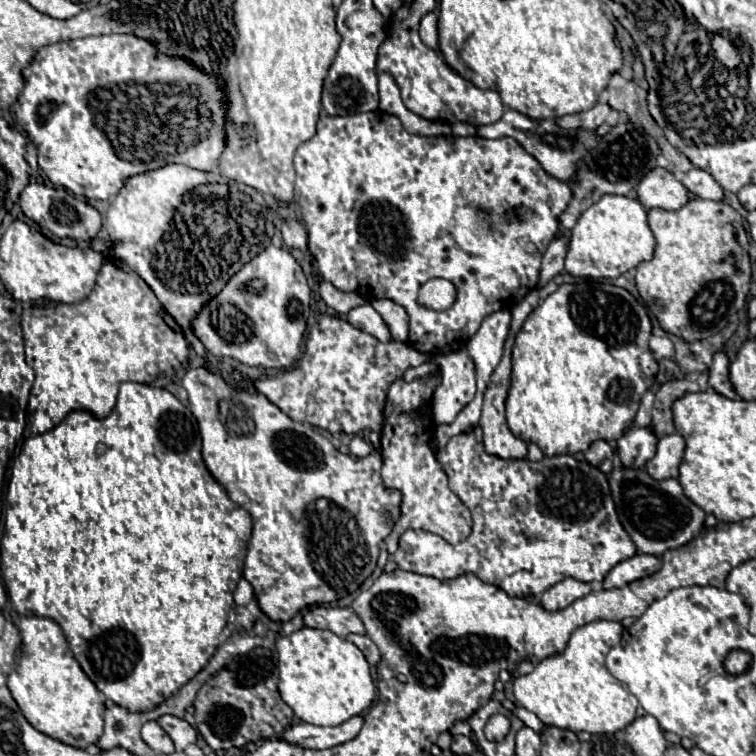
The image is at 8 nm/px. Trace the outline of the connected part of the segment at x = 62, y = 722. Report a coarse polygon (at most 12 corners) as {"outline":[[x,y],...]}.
{"outline":[[23,616],[7,686],[39,732],[87,748],[105,696],[59,624]]}

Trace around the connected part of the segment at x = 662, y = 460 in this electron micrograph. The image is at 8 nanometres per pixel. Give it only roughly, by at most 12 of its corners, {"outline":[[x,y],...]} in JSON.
{"outline":[[661,436],[647,472],[655,480],[677,478],[685,440]]}

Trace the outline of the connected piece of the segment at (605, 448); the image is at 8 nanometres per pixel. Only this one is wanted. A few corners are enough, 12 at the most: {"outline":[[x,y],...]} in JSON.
{"outline":[[597,440],[583,454],[589,464],[605,474],[613,470],[617,450]]}

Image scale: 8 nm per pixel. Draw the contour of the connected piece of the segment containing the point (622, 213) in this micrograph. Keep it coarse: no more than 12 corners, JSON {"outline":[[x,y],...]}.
{"outline":[[601,196],[571,228],[565,270],[617,278],[651,260],[645,208]]}

